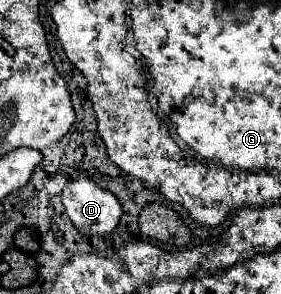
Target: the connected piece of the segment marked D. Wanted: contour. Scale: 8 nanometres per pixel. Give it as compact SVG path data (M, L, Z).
M78 177L62 191L62 203L70 221L84 235L104 235L112 231L120 217L120 201L88 177Z

